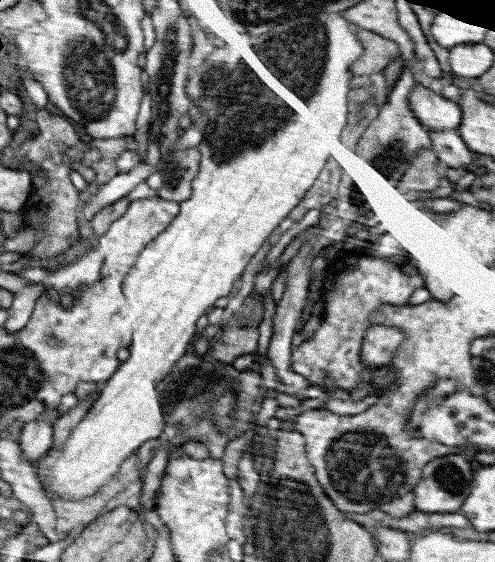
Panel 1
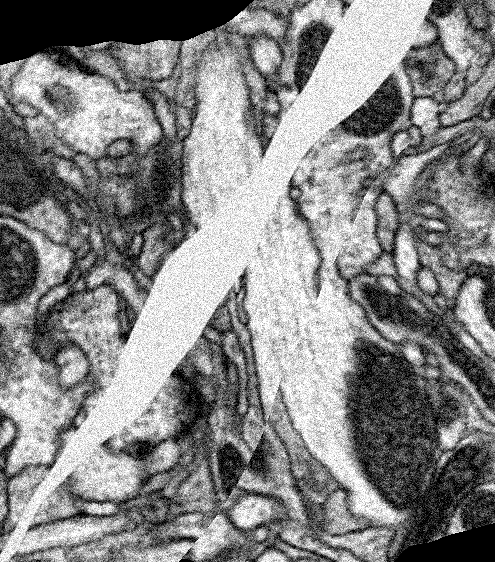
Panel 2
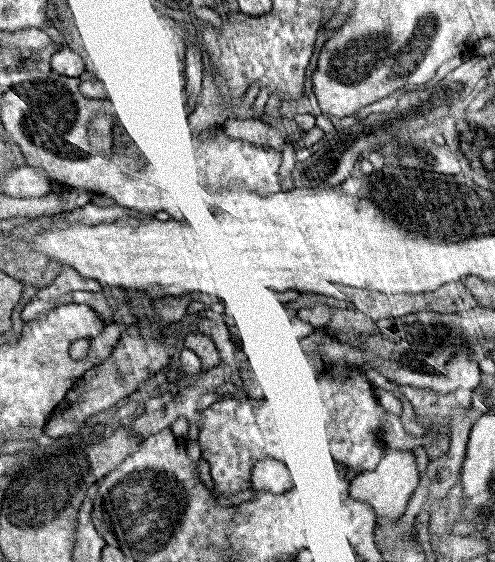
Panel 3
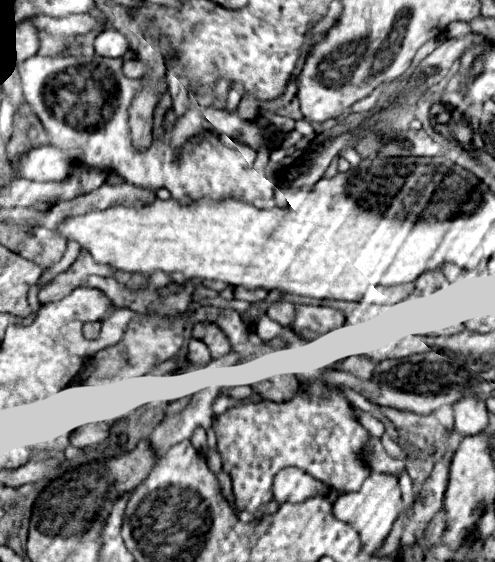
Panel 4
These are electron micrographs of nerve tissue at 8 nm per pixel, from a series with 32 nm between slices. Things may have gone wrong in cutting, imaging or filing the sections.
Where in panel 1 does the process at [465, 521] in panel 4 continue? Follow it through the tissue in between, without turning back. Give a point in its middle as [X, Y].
[485, 127]

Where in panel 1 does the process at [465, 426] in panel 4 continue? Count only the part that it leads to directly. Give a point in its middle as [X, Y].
[437, 111]

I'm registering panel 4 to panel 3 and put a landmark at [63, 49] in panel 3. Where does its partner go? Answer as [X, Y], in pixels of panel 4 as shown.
[107, 30]

